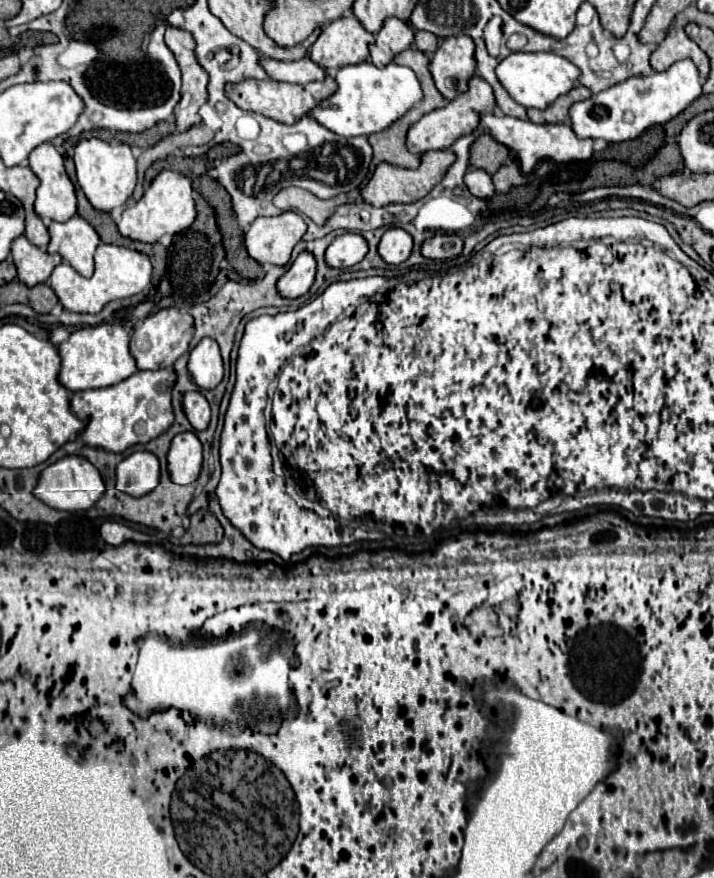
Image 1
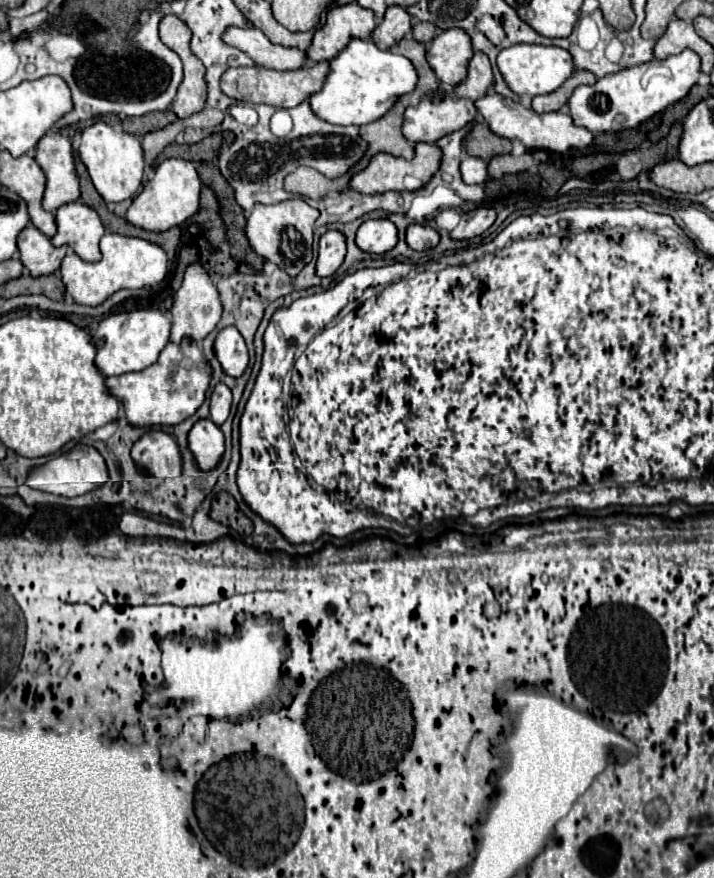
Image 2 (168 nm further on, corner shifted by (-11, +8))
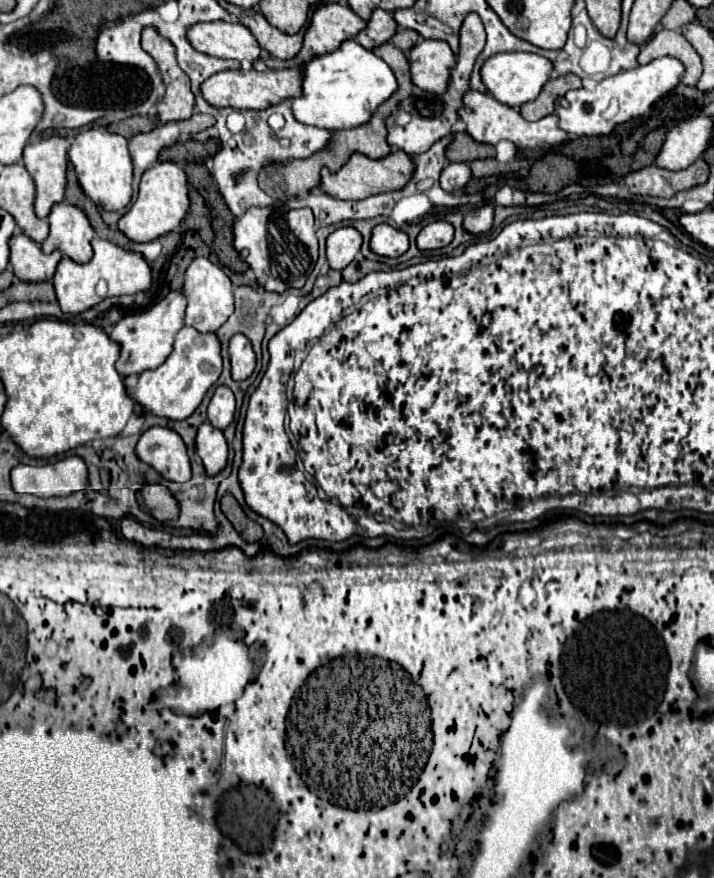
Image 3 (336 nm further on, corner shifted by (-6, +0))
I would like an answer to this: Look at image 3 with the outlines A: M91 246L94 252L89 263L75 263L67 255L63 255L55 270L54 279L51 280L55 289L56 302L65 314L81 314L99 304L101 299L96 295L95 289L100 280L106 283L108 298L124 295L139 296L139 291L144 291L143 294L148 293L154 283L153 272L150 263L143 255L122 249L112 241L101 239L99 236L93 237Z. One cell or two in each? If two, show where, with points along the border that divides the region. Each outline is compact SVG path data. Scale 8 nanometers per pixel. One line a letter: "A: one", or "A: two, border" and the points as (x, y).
A: one

